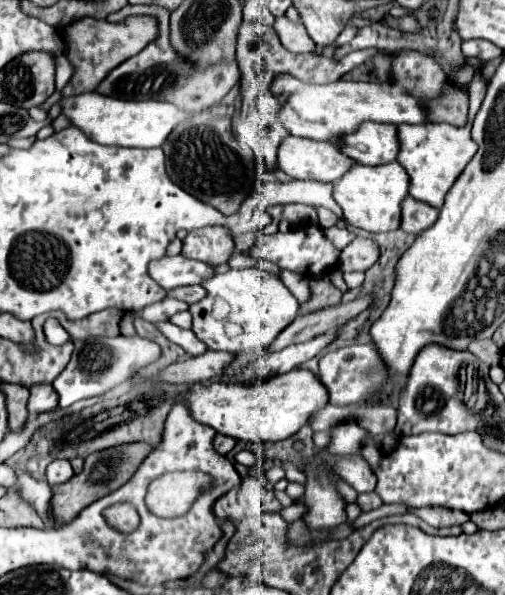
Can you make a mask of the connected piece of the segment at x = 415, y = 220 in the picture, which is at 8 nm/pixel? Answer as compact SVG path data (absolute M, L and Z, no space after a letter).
M408 196L402 202L402 224L400 224L400 228L404 232L408 232L408 234L418 236L420 232L424 232L432 224L436 224L438 214L440 212L436 208L432 208L430 204L420 202L420 200L414 200L412 196Z

